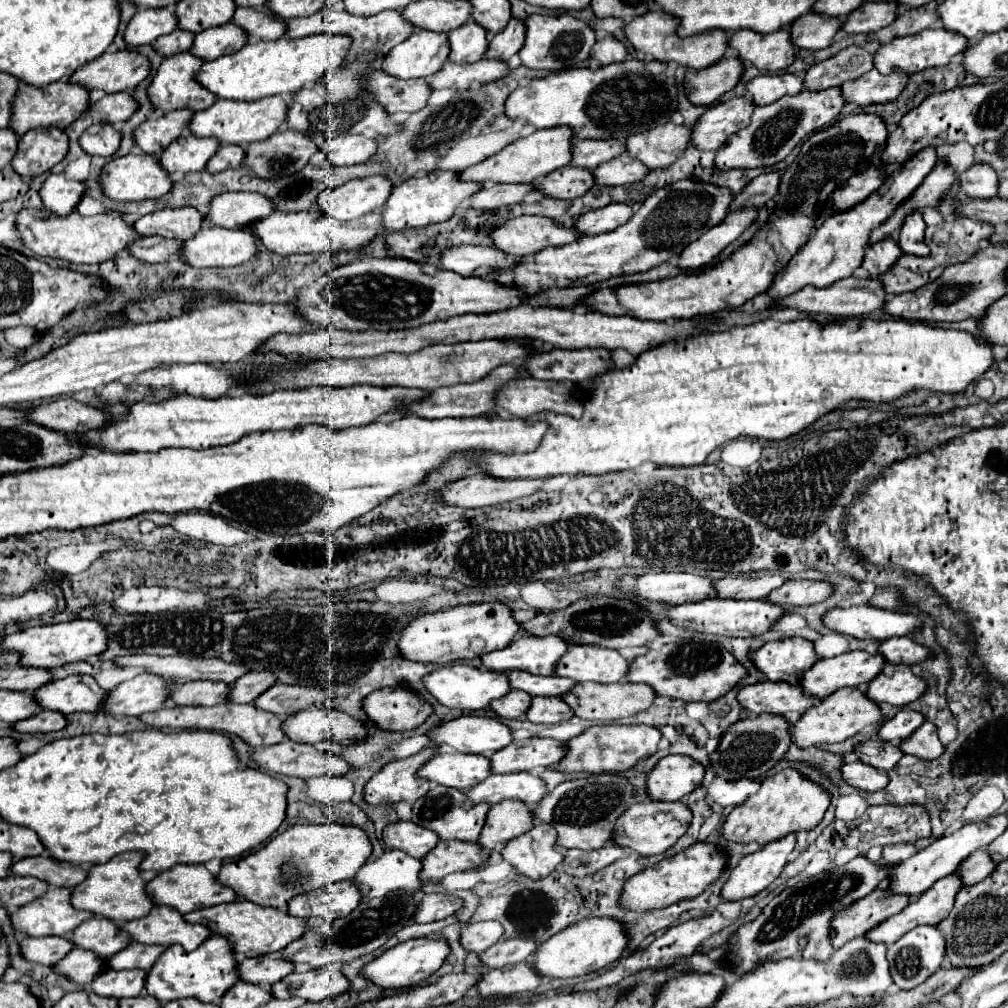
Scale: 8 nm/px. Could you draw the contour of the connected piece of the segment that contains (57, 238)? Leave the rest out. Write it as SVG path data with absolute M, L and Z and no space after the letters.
M20 210L14 222L16 222L16 230L20 234L22 244L30 248L34 254L60 258L60 260L68 260L74 264L100 264L104 260L112 260L116 252L124 250L128 244L140 238L136 230L130 224L126 224L116 212L96 214L88 218L80 216L78 212L70 212L64 218L56 218L56 216L32 218L30 212Z

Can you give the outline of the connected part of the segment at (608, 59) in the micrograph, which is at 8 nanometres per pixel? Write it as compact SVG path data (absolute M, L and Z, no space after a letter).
M606 36L606 38L598 40L598 42L592 46L590 56L592 56L594 60L598 60L600 66L606 66L606 64L612 64L612 62L622 62L622 60L626 60L628 52L626 52L626 48L622 46L622 42L618 42L618 40L612 38L612 36Z

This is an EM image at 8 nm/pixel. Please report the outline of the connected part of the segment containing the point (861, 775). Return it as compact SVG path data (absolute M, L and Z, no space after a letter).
M844 762L840 766L840 772L842 772L842 780L856 790L878 792L878 790L886 788L886 784L888 784L886 774L878 772L876 768L870 768L868 764L862 764L862 762Z

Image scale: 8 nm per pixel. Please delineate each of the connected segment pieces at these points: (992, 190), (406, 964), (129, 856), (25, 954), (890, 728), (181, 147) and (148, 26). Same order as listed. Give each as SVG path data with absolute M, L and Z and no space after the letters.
M974 164L960 176L960 192L970 198L994 198L998 194L998 174L988 164Z
M432 938L408 940L402 944L396 944L394 948L386 950L384 954L380 954L372 962L368 962L362 968L362 976L380 988L390 988L390 990L410 988L410 986L416 986L416 984L428 980L444 964L448 952L450 952L450 948L444 940L432 940Z
M124 852L104 864L92 866L88 870L86 880L72 890L72 898L70 898L72 906L76 910L86 910L96 916L108 918L116 924L146 916L150 912L150 908L154 908L154 904L150 902L150 898L144 890L146 882L140 878L140 870L138 870L140 860L142 860L140 852Z
M48 936L48 938L20 938L20 954L28 962L52 966L58 960L62 960L74 946L70 940L58 938L58 936Z
M898 710L892 718L888 718L880 730L878 730L878 738L884 742L892 742L898 744L898 740L906 740L920 724L924 722L924 716L920 712L914 710Z
M182 134L160 154L158 162L160 162L162 170L168 174L200 172L200 170L204 170L208 158L218 150L218 146L220 144L214 138L204 140L198 136Z
M166 8L136 10L132 20L126 26L124 42L128 48L152 44L156 38L176 30L176 16Z

